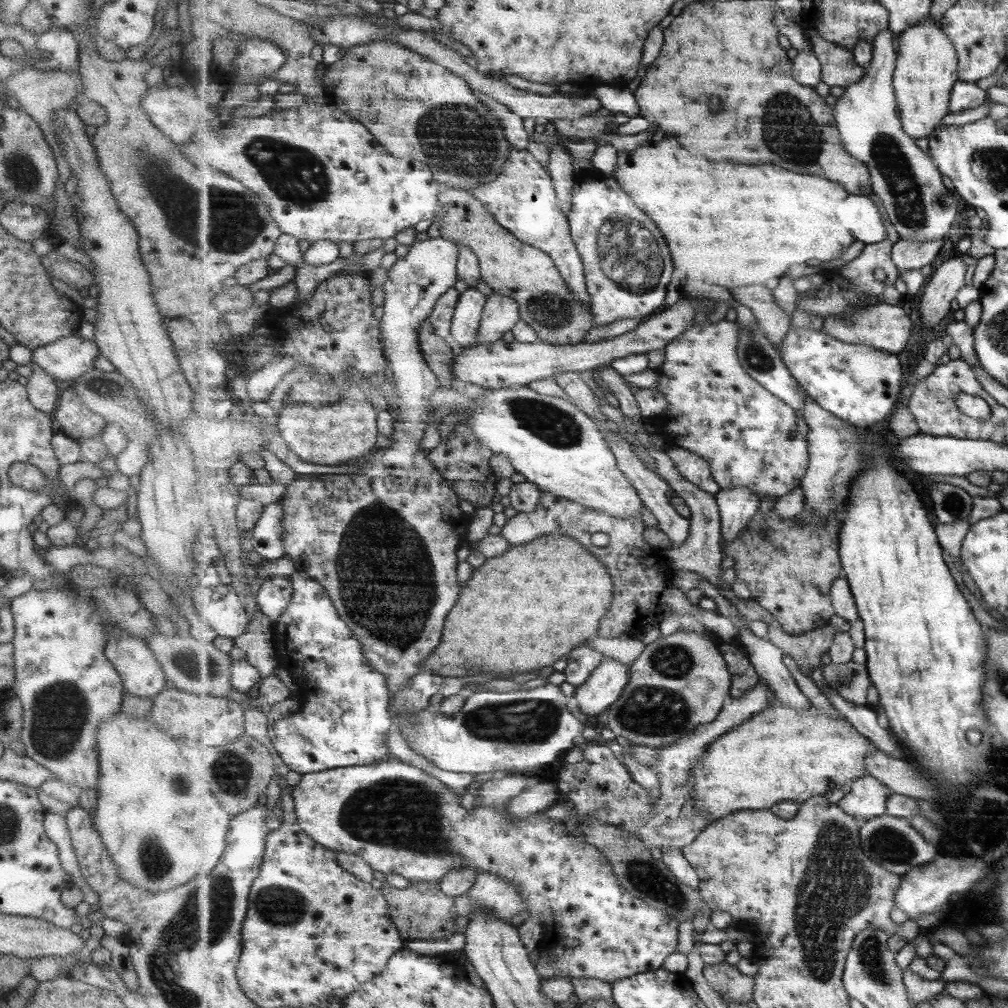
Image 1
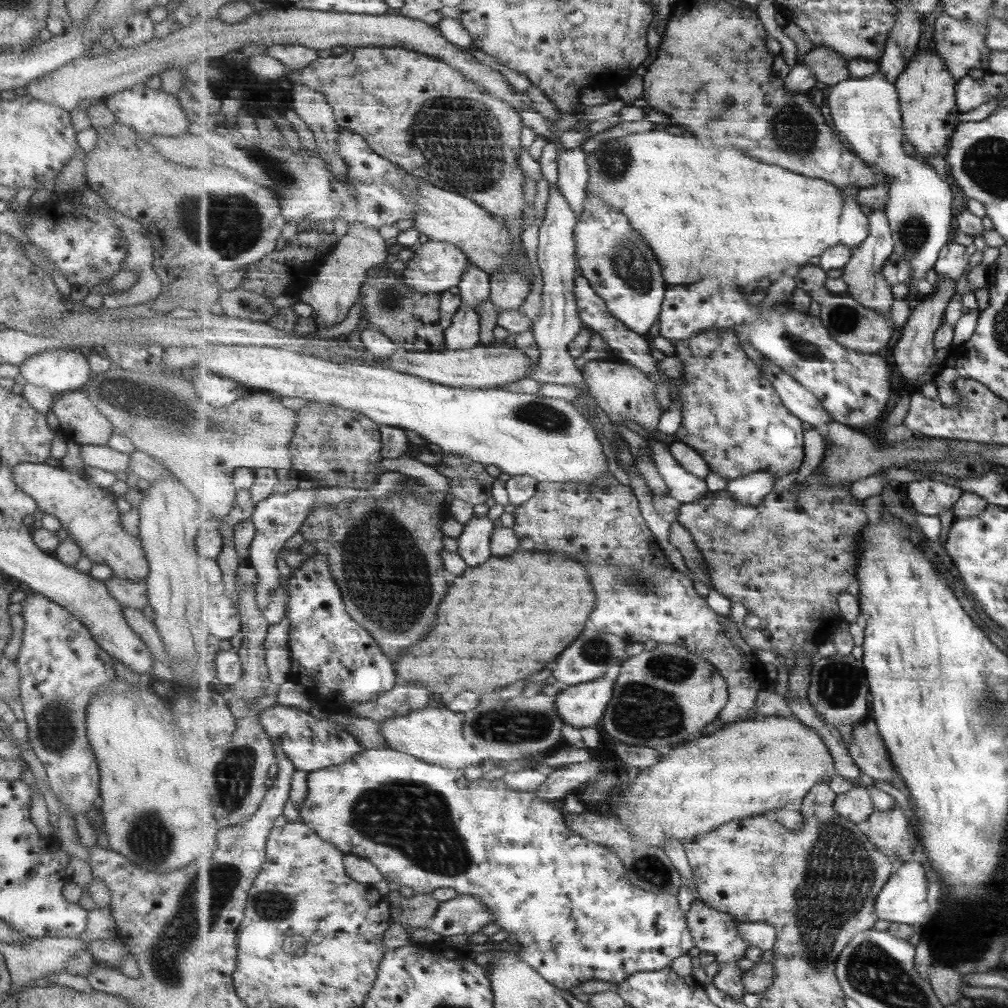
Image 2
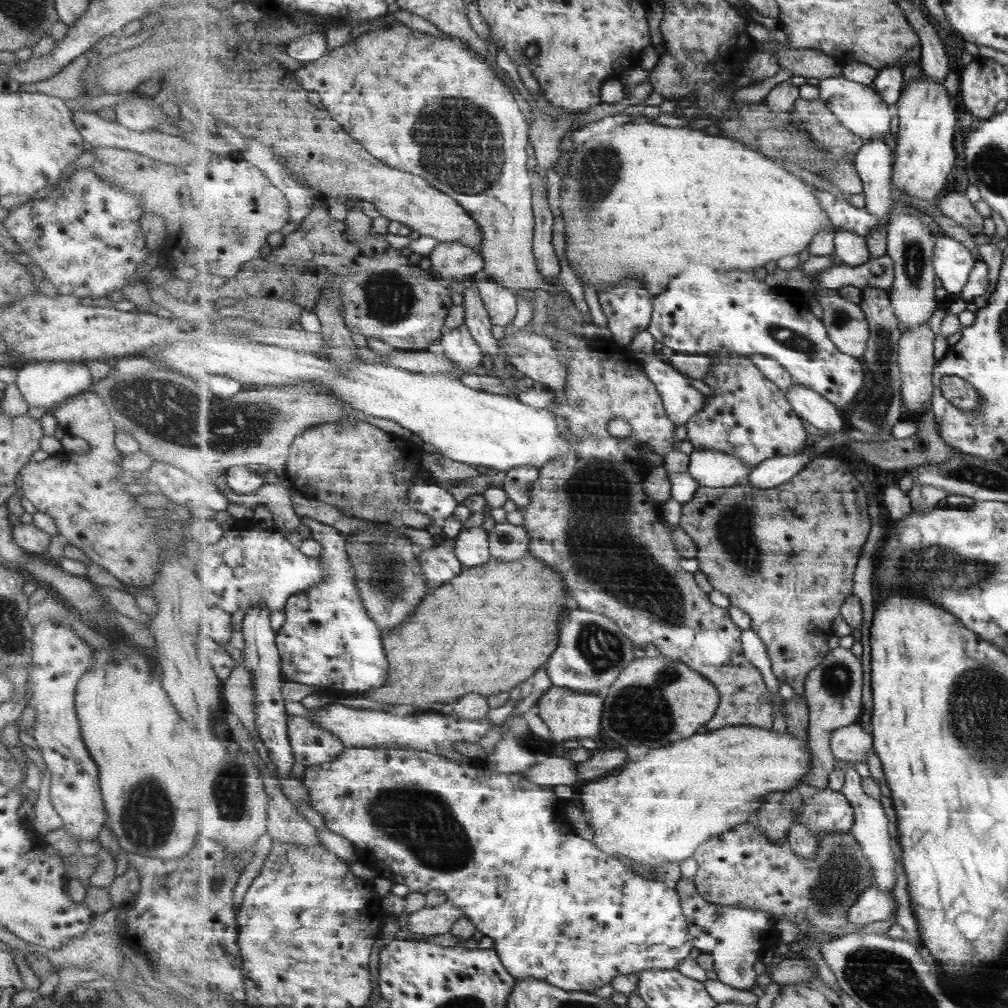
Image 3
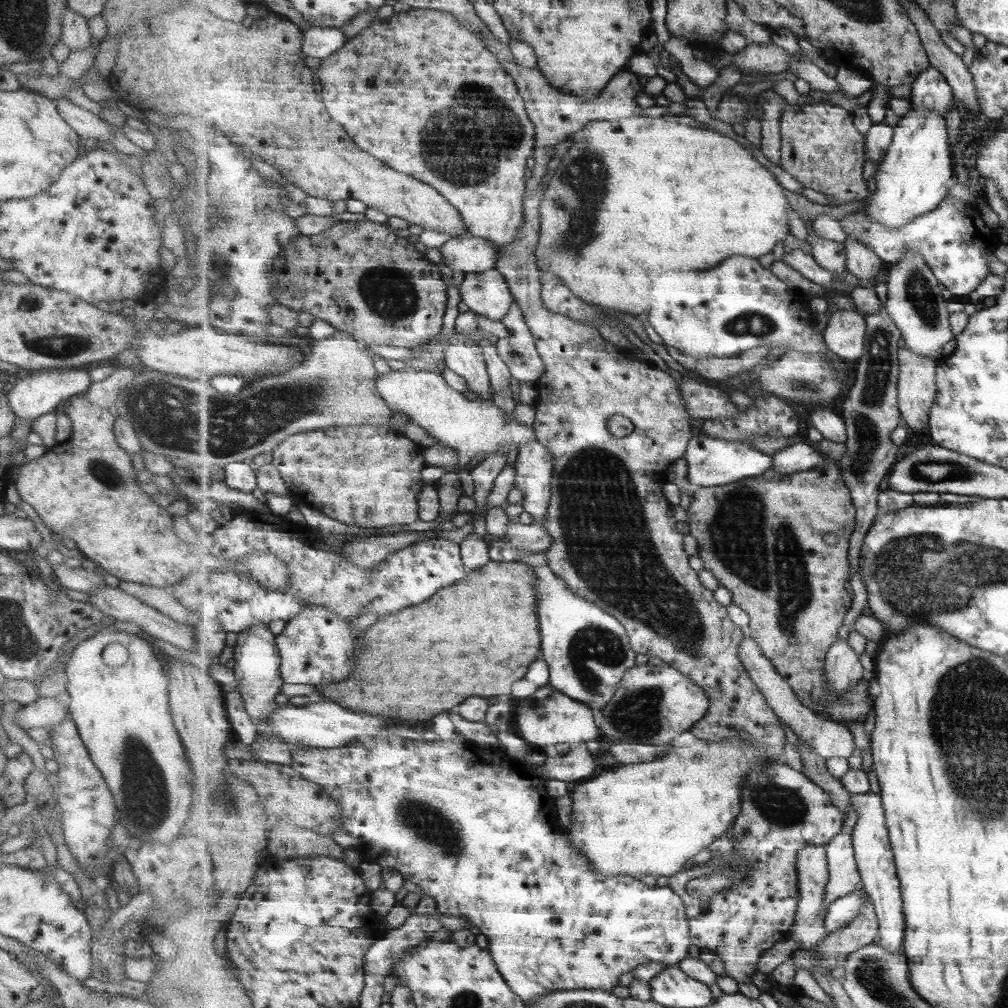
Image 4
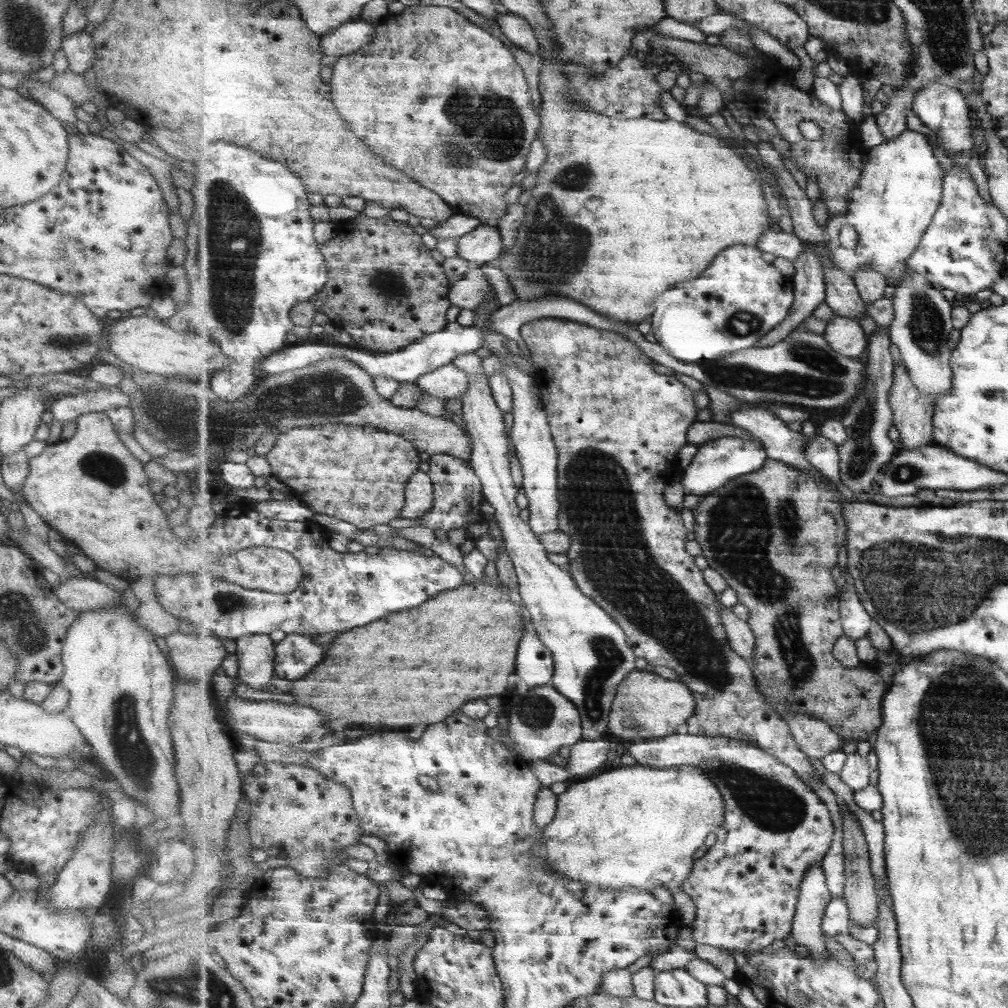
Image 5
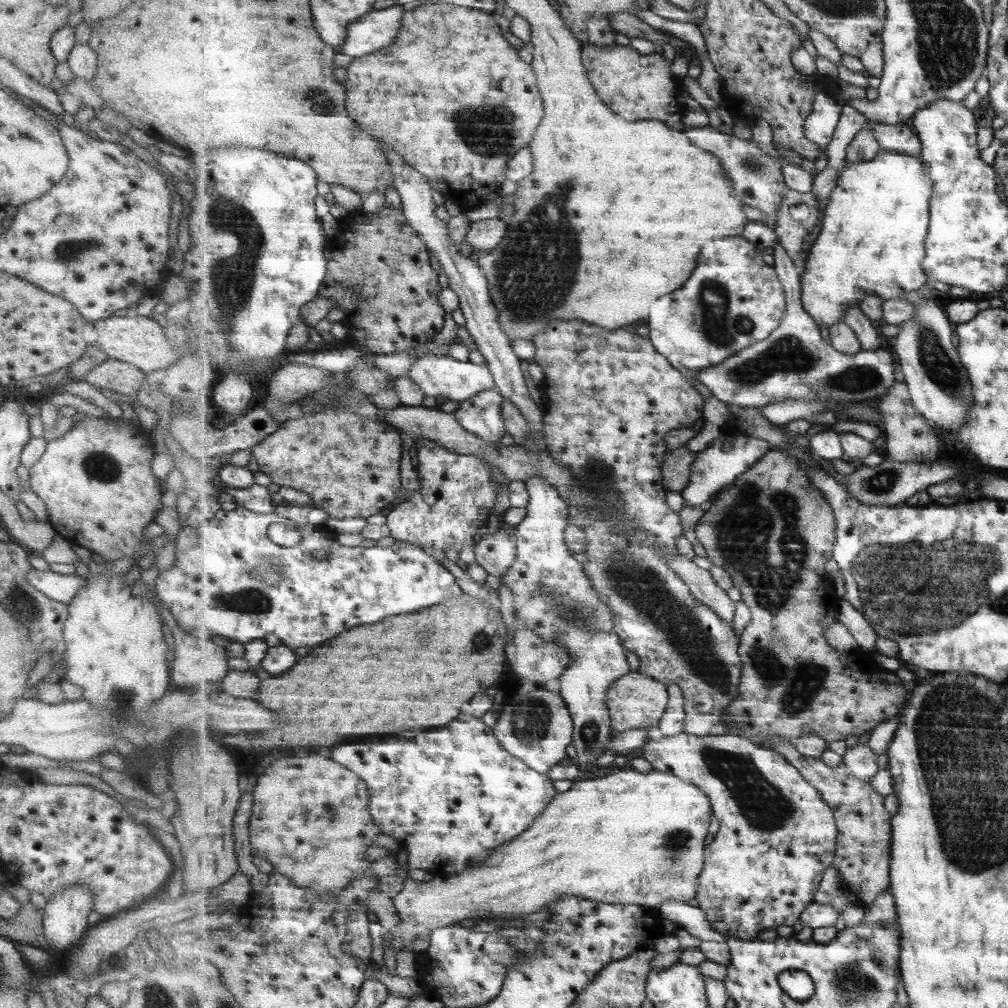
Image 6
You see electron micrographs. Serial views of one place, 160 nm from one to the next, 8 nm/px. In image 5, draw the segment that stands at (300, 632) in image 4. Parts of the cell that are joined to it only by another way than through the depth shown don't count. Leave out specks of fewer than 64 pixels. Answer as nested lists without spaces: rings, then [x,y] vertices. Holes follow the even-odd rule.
[[[291,634],[276,643],[275,675],[287,680],[299,680],[309,674],[327,656],[325,648],[313,641],[313,636]]]

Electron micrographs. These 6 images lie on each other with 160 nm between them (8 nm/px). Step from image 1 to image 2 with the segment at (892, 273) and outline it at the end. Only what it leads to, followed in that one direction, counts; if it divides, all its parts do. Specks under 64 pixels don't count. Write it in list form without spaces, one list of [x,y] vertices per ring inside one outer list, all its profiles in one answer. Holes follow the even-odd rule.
[[[872,210],[869,215],[869,223],[869,238],[863,242],[861,247],[853,251],[851,260],[839,275],[849,285],[849,296],[860,302],[867,309],[875,310],[881,315],[889,315],[891,306],[893,306],[893,292],[891,292],[891,285],[888,280],[884,279],[881,269],[885,261],[895,253],[892,228],[884,210]]]

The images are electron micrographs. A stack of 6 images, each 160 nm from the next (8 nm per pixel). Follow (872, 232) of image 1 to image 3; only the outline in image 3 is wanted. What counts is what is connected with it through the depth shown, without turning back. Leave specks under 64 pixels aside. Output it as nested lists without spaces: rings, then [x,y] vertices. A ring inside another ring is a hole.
[[[836,230],[835,244],[836,254],[845,265],[855,267],[865,264],[871,259],[867,241],[859,234],[848,230]]]

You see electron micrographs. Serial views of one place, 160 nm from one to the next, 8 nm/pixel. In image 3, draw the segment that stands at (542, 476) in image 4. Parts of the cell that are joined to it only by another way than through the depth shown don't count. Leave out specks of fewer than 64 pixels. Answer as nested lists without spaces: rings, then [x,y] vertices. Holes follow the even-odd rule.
[[[521,467],[506,474],[507,477],[501,487],[508,492],[509,498],[515,502],[519,510],[527,508],[532,503],[532,490],[534,484],[540,479],[540,469]]]

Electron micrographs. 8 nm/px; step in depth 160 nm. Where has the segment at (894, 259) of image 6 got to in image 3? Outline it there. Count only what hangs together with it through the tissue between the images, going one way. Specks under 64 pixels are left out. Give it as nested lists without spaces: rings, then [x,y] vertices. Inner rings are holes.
[[[924,73],[919,80],[904,87],[903,94],[895,105],[899,118],[892,182],[895,189],[911,198],[935,202],[947,182],[953,180],[952,174],[957,162],[953,140],[959,126],[955,102],[945,84],[931,80]]]

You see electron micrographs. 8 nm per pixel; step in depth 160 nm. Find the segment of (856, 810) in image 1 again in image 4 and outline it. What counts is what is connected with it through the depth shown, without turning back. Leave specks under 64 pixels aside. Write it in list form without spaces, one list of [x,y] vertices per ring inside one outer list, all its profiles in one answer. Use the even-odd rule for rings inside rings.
[[[779,761],[769,762],[758,771],[751,771],[746,776],[743,790],[743,804],[737,820],[731,828],[738,840],[738,856],[742,856],[753,874],[750,880],[733,883],[726,891],[704,901],[687,892],[687,883],[702,876],[709,876],[721,870],[719,859],[710,858],[705,864],[690,865],[669,878],[669,886],[682,896],[685,914],[690,919],[690,931],[693,945],[700,950],[707,950],[719,955],[726,964],[728,976],[737,982],[747,982],[747,978],[757,972],[759,956],[773,948],[775,944],[791,938],[792,928],[798,915],[799,877],[797,861],[799,853],[808,846],[826,847],[842,831],[845,816],[839,806],[835,805],[829,793],[812,781],[805,772],[799,772],[792,766]]]

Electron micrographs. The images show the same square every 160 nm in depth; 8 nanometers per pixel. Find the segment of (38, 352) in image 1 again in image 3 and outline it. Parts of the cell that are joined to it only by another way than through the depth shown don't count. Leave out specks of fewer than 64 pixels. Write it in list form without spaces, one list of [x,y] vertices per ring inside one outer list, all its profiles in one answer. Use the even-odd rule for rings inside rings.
[[[29,362],[16,372],[15,386],[29,408],[45,408],[51,411],[69,397],[75,397],[91,388],[94,380],[83,362]]]

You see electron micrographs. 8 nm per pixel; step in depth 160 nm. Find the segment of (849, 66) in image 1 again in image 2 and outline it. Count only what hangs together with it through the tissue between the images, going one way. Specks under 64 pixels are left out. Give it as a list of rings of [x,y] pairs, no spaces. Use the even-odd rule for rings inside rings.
[[[828,46],[815,48],[802,56],[802,64],[812,70],[817,80],[831,87],[852,78],[849,63],[842,54]]]

